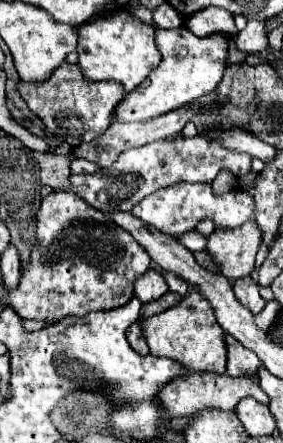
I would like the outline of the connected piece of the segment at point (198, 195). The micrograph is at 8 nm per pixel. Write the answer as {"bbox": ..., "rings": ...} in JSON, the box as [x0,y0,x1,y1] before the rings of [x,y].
{"bbox":[132,182,254,238],"rings":[[[180,182],[146,196],[142,202],[138,202],[138,206],[132,208],[132,214],[152,224],[160,232],[178,238],[180,234],[194,230],[194,226],[202,218],[214,218],[216,228],[236,228],[246,220],[254,220],[254,200],[248,194],[244,194],[240,188],[234,188],[232,192],[226,192],[222,196],[214,196],[210,184]]]}

